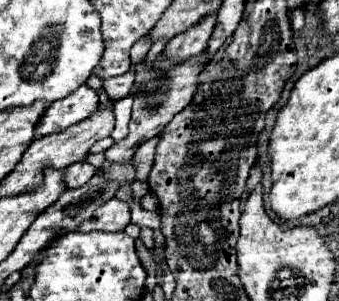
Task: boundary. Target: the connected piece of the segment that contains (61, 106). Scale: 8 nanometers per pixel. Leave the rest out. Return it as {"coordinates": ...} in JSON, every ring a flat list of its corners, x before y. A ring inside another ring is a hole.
{"coordinates":[[87,85,77,87,73,93,69,93,65,99,55,101,55,105,51,105,43,113,35,129,37,137,59,133,61,129,67,129,75,121,81,121,83,117,87,117,87,113,91,113,91,109,95,109,97,103,99,103,99,97,95,89]]}

